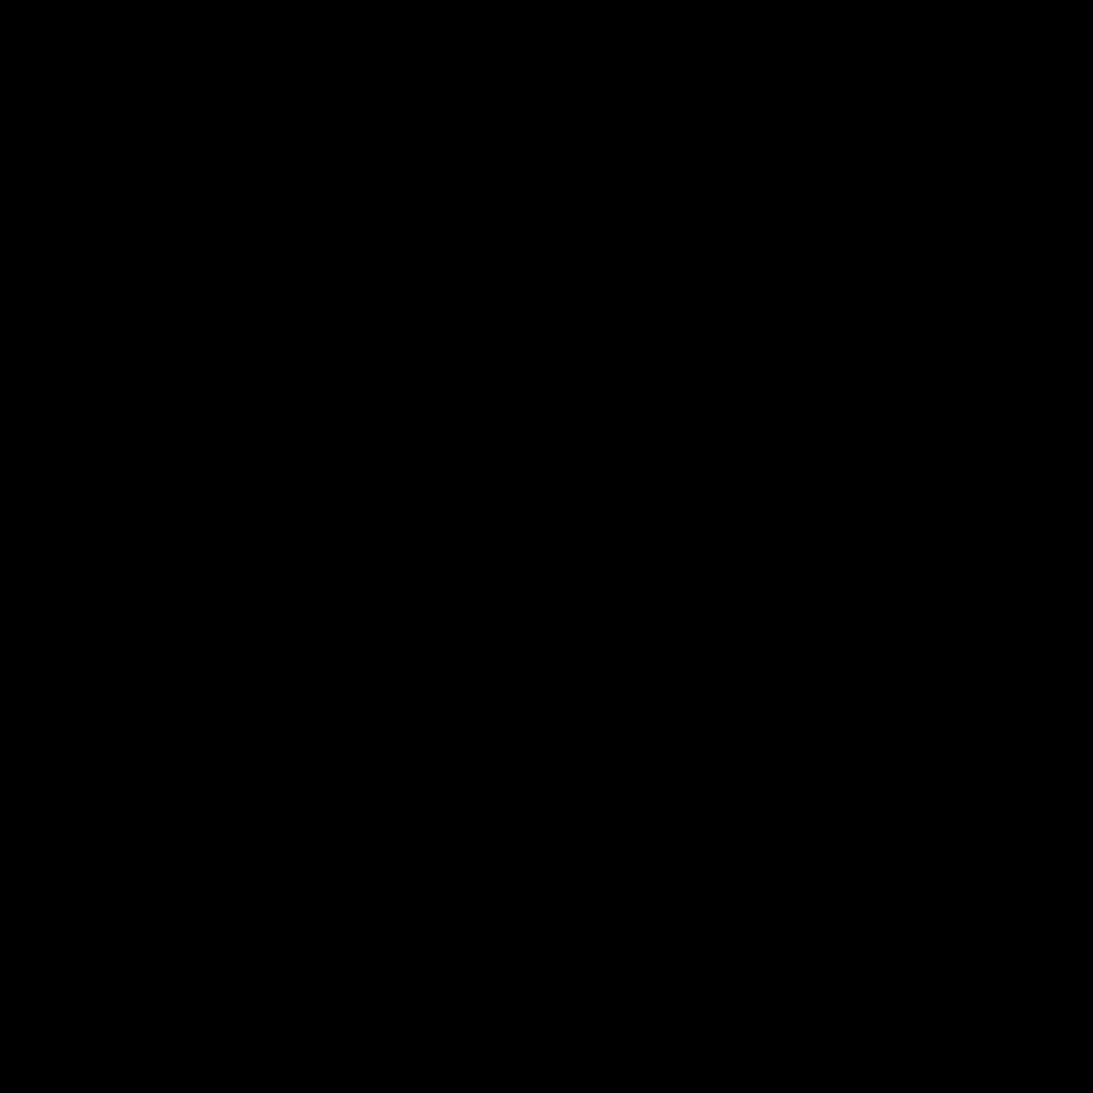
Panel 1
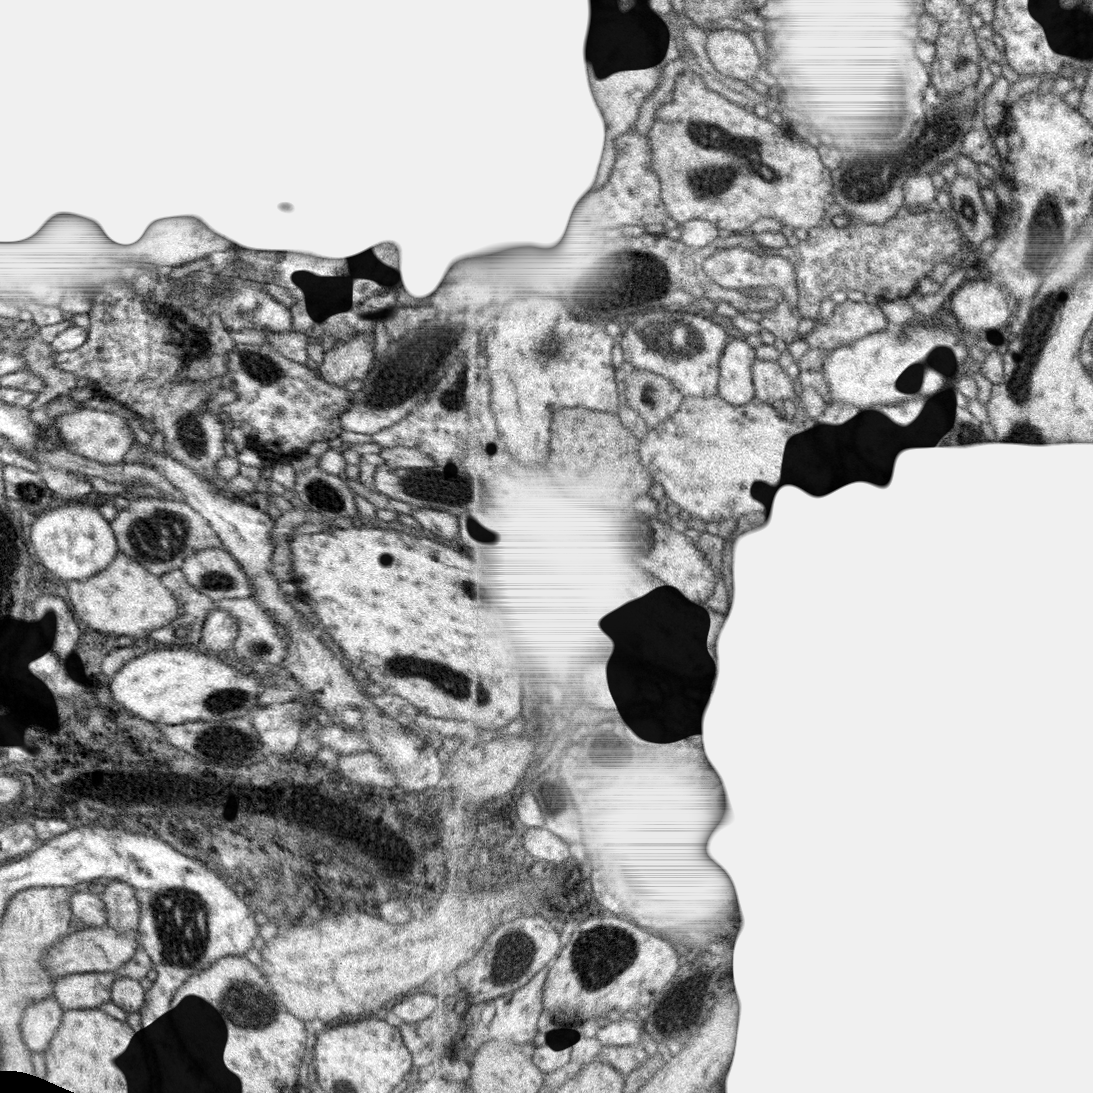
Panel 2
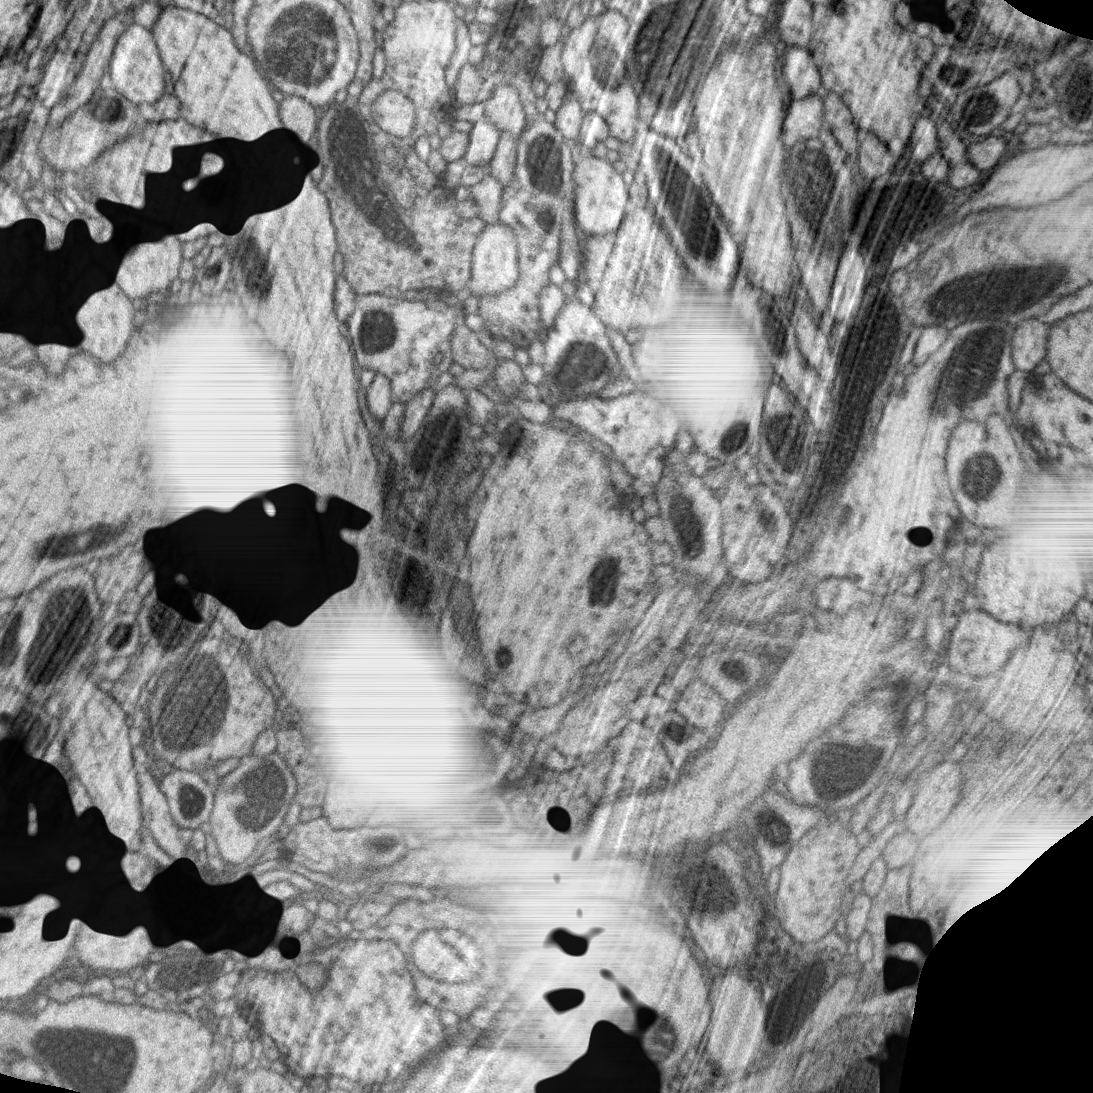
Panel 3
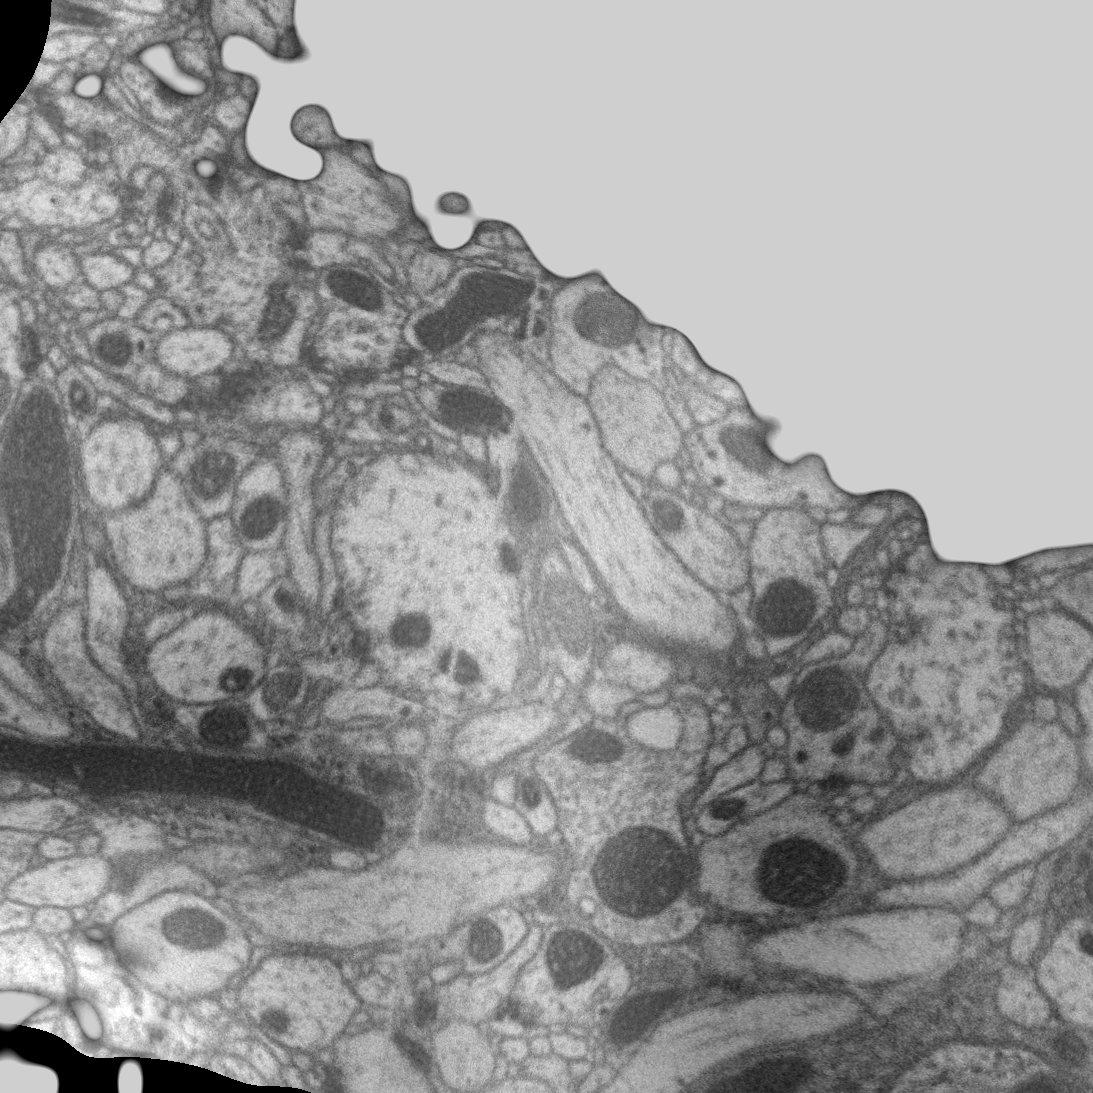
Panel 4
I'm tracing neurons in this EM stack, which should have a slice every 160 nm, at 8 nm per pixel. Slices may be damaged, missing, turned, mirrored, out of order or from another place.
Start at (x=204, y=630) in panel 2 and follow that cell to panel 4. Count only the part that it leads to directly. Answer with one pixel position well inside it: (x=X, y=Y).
(x=254, y=574)

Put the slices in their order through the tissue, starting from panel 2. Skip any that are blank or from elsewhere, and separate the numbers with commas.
2, 4, 3

